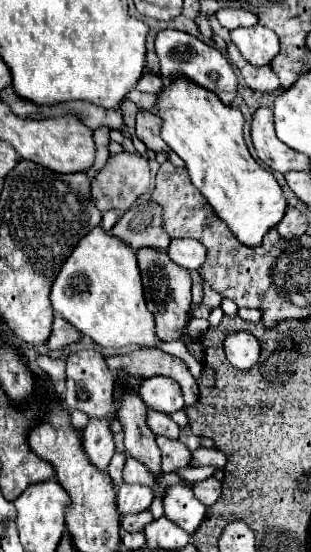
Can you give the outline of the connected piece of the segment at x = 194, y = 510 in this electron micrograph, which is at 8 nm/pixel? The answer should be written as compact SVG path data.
M172 485L166 495L166 517L180 525L188 535L194 535L206 517L206 505L200 503L188 487Z

